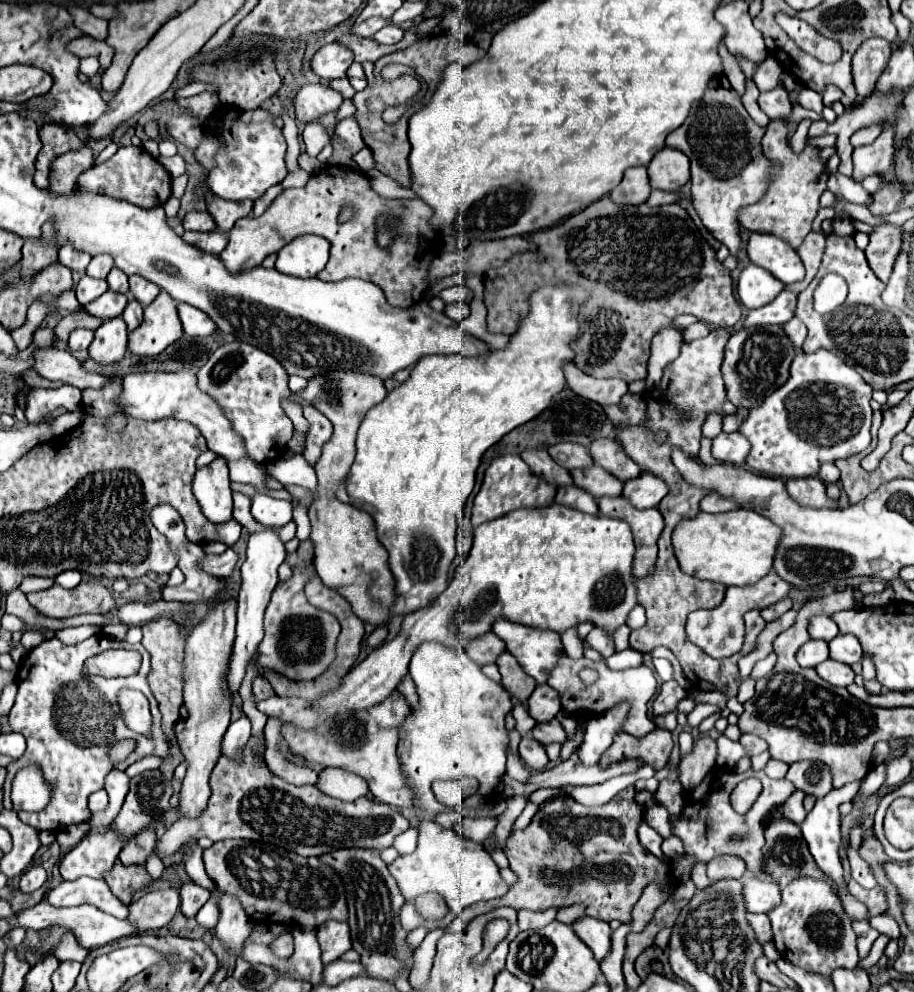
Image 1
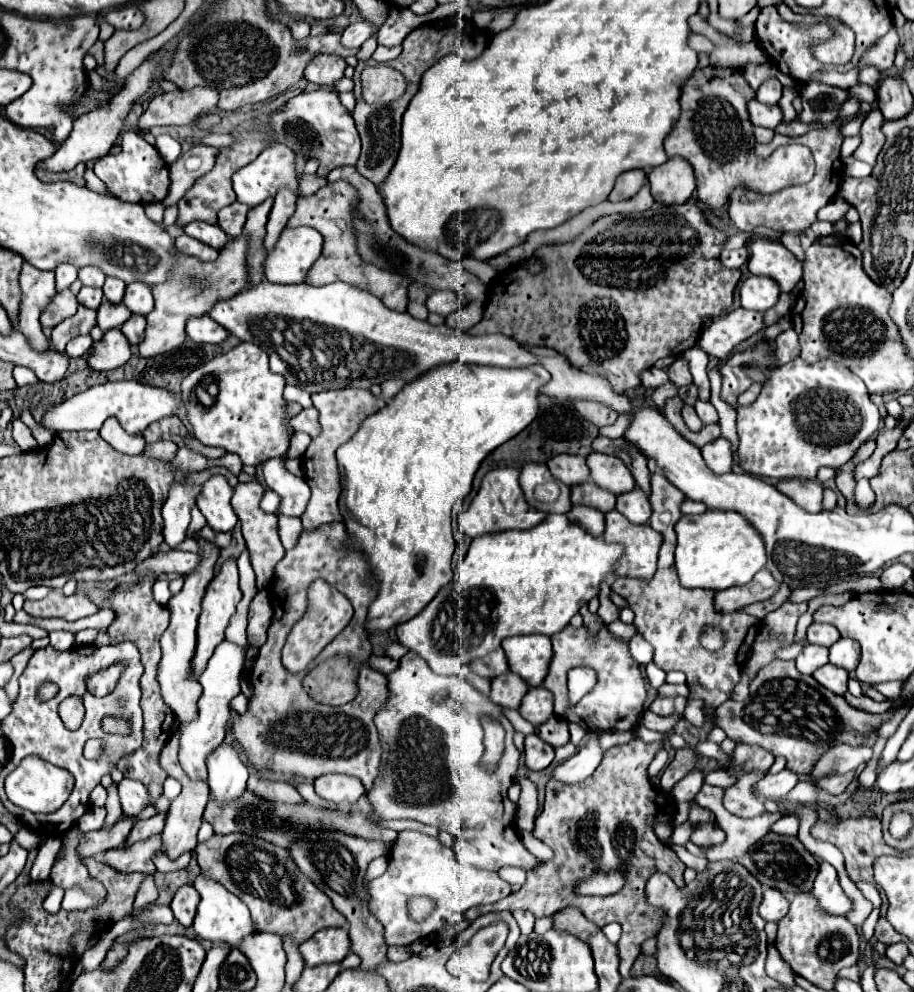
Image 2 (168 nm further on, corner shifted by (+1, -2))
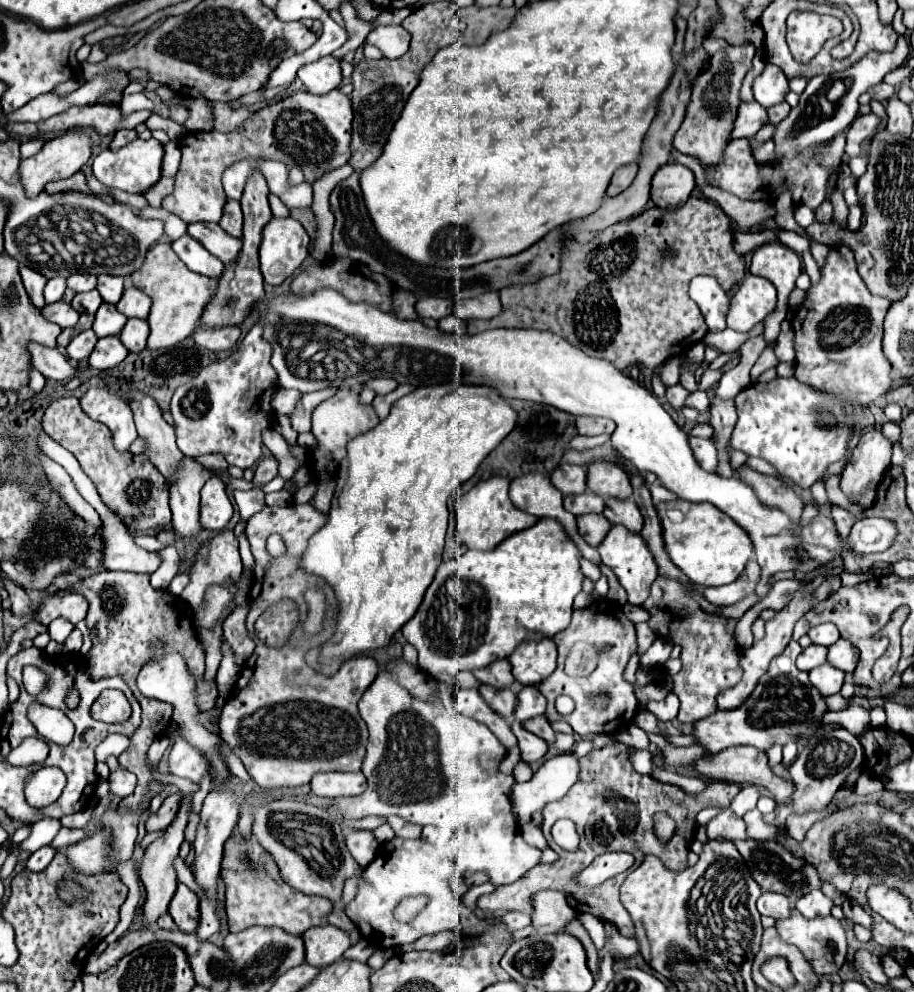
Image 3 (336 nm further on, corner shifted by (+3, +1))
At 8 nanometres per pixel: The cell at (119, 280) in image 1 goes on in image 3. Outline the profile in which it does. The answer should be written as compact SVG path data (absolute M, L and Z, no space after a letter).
M99 275L97 277L97 291L101 293L105 303L117 303L123 295L123 277L115 275Z

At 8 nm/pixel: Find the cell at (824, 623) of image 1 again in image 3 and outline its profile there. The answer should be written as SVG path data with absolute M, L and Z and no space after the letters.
M823 623L823 625L811 627L807 635L811 637L811 641L815 645L825 645L825 647L829 647L829 645L839 641L839 631L837 631L837 627L833 623Z

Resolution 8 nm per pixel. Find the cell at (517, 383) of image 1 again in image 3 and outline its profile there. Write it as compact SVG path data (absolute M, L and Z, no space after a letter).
M444 383L443 385L433 385L433 387L417 387L415 391L411 391L409 395L401 397L399 401L395 401L391 405L391 413L387 419L383 419L377 427L373 427L371 431L351 439L347 443L347 461L349 461L349 475L347 475L347 483L343 487L343 491L339 493L337 497L337 509L331 509L329 511L329 517L327 517L327 523L317 531L313 533L313 537L309 539L309 545L299 561L299 567L311 575L317 575L321 579L325 579L325 583L335 591L335 597L337 597L337 625L335 625L335 631L333 635L321 645L321 653L319 653L319 667L317 667L317 673L325 675L325 677L331 677L333 673L337 673L341 669L341 665L351 659L351 657L359 657L359 655L365 655L369 651L375 651L379 647L385 647L389 645L391 637L415 615L415 611L419 609L421 601L423 601L423 595L427 591L427 587L431 585L433 581L433 575L441 563L441 553L443 553L443 545L445 545L445 531L447 531L447 499L449 495L459 487L463 485L465 481L469 481L479 463L503 441L503 437L515 427L515 421L517 421L517 411L507 403L503 401L503 397L495 391L495 389L489 389L489 387L473 387L473 385L461 385L456 383L454 389L451 390L453 383Z

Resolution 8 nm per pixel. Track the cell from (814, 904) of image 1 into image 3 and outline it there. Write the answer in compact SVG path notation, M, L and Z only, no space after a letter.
M793 909L793 917L785 921L777 921L777 931L783 941L795 945L801 949L805 959L813 965L817 975L825 973L837 973L847 957L847 941L845 941L845 929L835 917L817 917L817 919L805 919L801 913Z

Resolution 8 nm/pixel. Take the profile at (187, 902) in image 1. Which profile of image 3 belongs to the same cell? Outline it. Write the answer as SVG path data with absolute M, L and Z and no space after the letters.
M177 885L175 897L169 905L169 915L183 933L195 933L199 921L199 899L187 885Z

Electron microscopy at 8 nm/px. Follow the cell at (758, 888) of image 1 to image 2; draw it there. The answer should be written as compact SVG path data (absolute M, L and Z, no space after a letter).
M763 886L763 902L759 906L759 916L763 920L781 920L787 914L789 908L789 900L775 888L767 888Z

